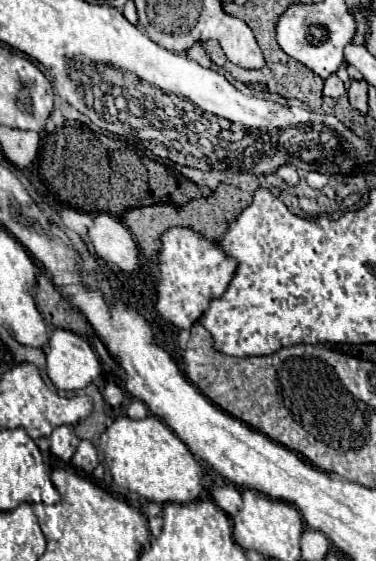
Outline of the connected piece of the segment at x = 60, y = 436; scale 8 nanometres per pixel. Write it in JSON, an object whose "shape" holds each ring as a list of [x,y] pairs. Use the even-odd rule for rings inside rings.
{"shape":[[[68,426],[56,428],[50,436],[50,452],[54,456],[58,456],[60,460],[64,460],[64,462],[70,462],[70,458],[74,456],[78,444],[80,444],[78,436]]]}

